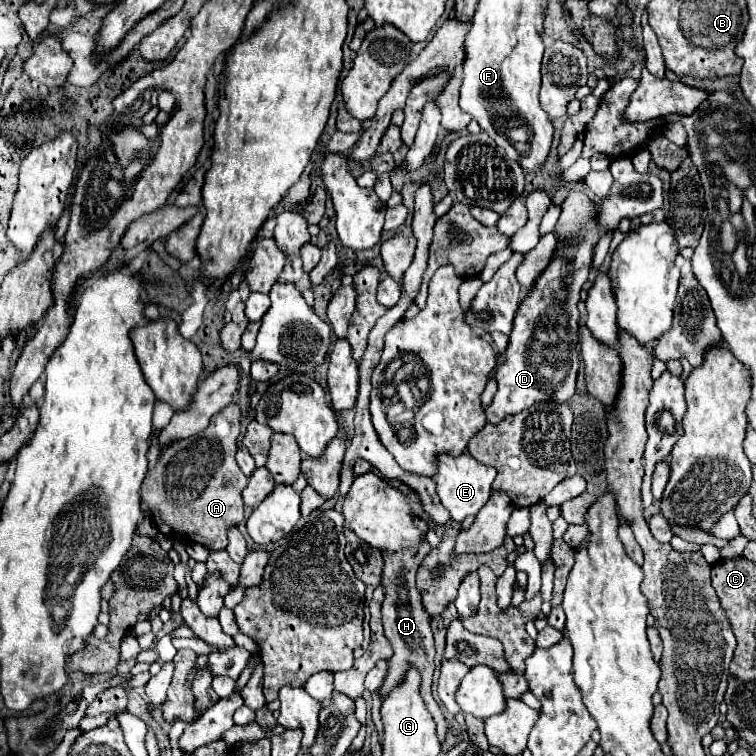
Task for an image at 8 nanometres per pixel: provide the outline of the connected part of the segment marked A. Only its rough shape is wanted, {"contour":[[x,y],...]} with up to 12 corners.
{"contour":[[241,407],[167,443],[141,497],[211,553],[243,521]]}

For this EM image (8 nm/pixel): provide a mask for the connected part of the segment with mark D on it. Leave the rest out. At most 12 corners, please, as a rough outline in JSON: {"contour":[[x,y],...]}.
{"contour":[[571,191],[563,251],[519,305],[487,417],[567,403],[579,291],[599,241]]}

